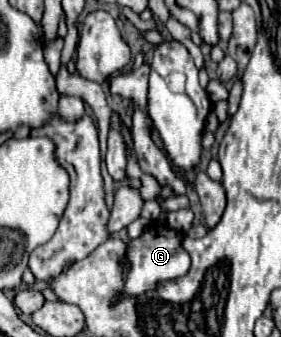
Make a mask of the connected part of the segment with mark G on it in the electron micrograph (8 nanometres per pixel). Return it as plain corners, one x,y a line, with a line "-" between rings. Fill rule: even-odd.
153,225
141,237
129,241
127,259
131,263
131,271
129,271
129,277
127,277
127,283
125,283
125,291
129,295
141,295
147,289
153,289
157,285
157,281
177,279
177,277
183,277
189,271
191,259
181,249
181,237
183,237
181,233
177,233
169,227

